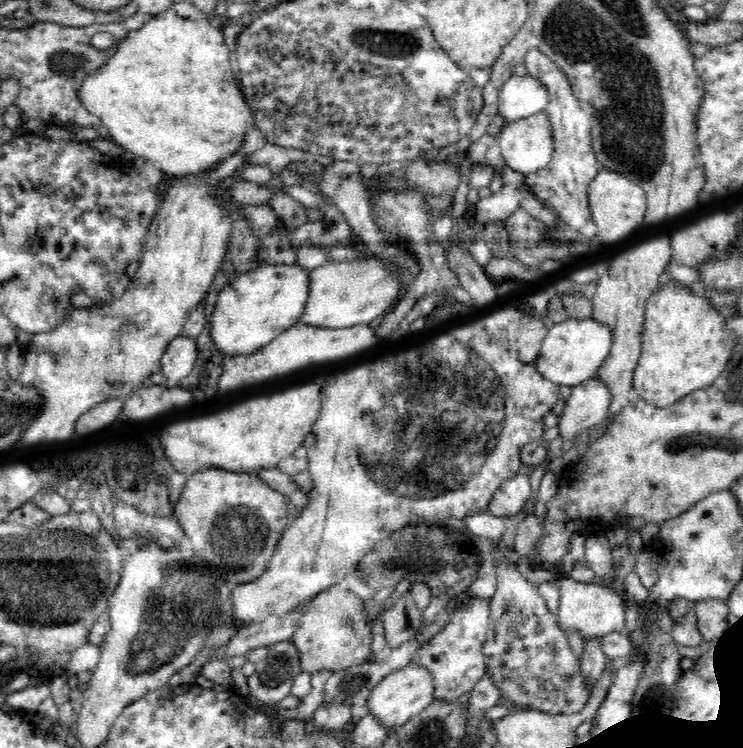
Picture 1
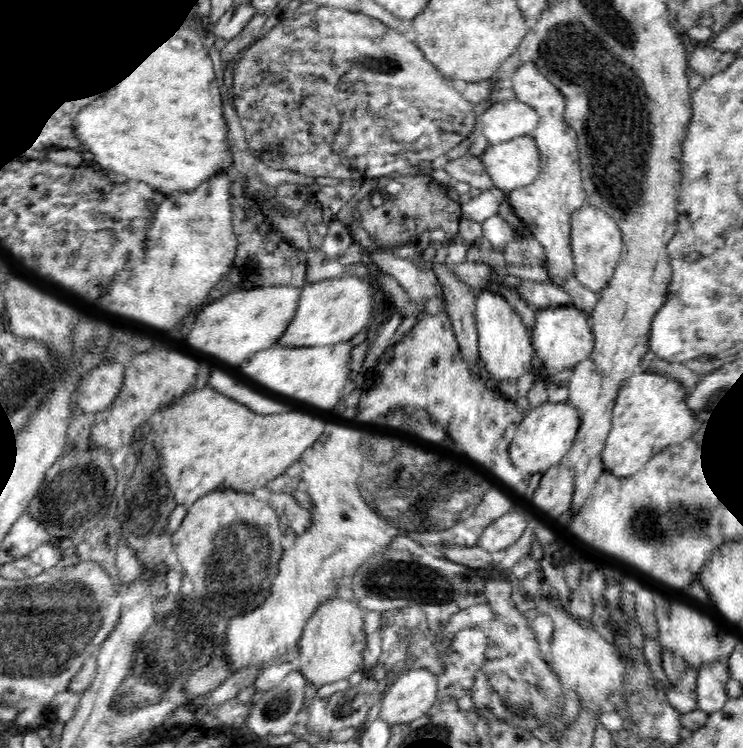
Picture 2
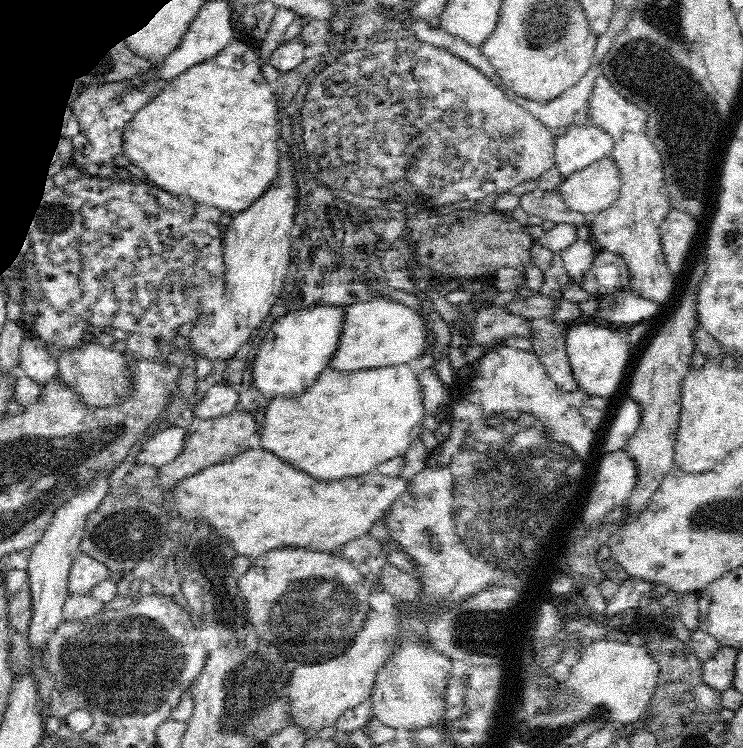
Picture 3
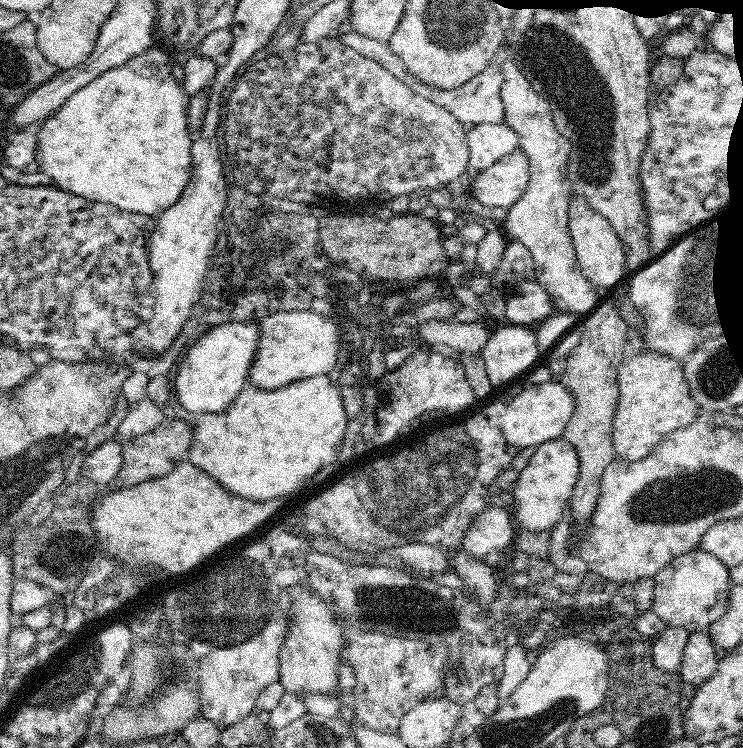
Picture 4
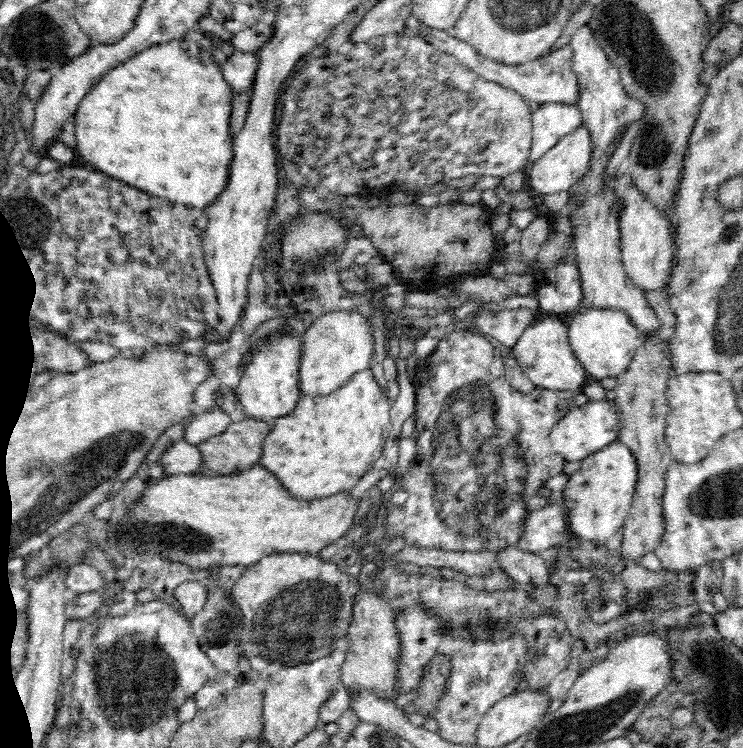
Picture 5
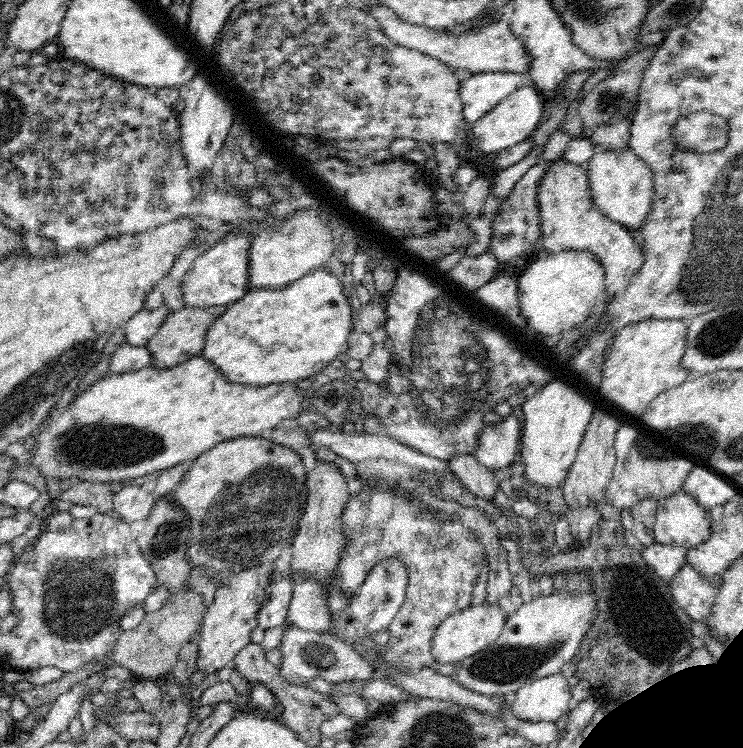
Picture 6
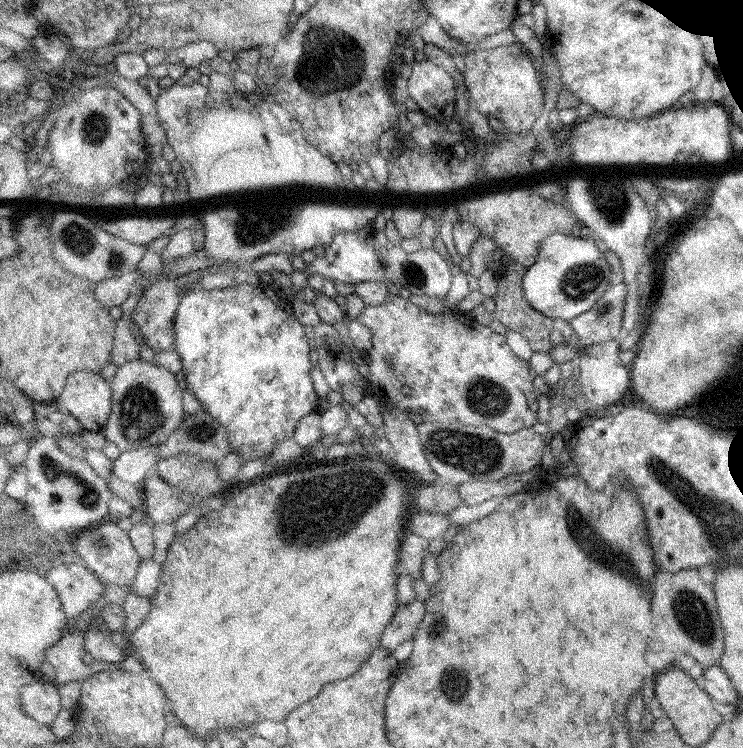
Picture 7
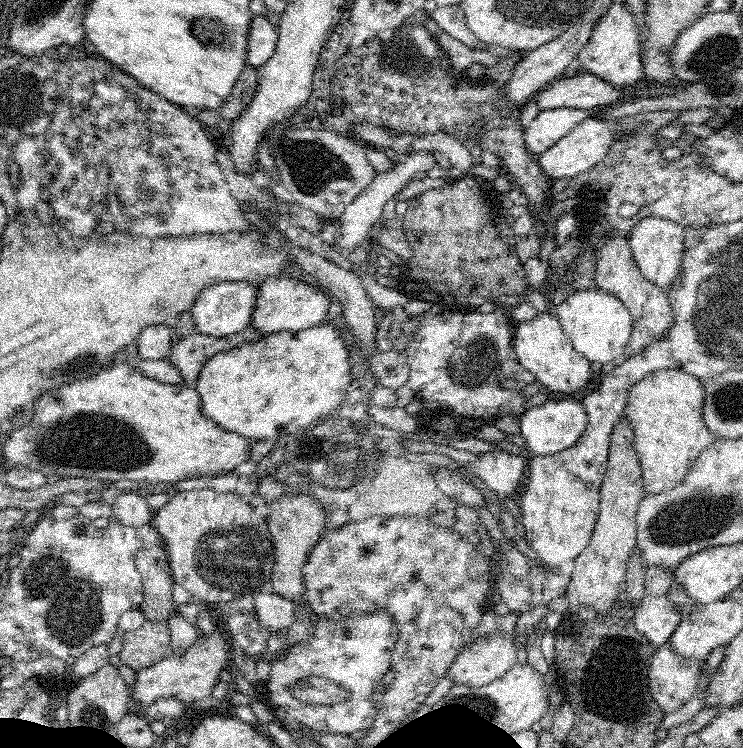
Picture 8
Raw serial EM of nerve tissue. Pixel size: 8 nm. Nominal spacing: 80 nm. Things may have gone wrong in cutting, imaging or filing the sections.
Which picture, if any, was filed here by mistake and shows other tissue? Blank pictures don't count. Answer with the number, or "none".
7

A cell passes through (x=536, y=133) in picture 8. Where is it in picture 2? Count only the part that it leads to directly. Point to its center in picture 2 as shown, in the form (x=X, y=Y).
(x=504, y=121)

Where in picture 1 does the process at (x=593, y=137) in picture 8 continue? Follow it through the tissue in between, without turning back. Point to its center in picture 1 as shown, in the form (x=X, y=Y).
(x=527, y=144)

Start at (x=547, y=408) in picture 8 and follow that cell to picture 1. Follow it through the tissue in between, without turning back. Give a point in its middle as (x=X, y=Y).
(x=574, y=349)

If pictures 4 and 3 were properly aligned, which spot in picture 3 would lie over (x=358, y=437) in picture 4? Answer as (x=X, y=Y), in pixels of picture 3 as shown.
(x=432, y=429)

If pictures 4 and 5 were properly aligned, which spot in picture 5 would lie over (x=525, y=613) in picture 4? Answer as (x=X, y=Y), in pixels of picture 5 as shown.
(x=592, y=606)

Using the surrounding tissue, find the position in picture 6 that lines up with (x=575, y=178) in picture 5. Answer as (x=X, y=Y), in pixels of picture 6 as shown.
(x=521, y=132)

